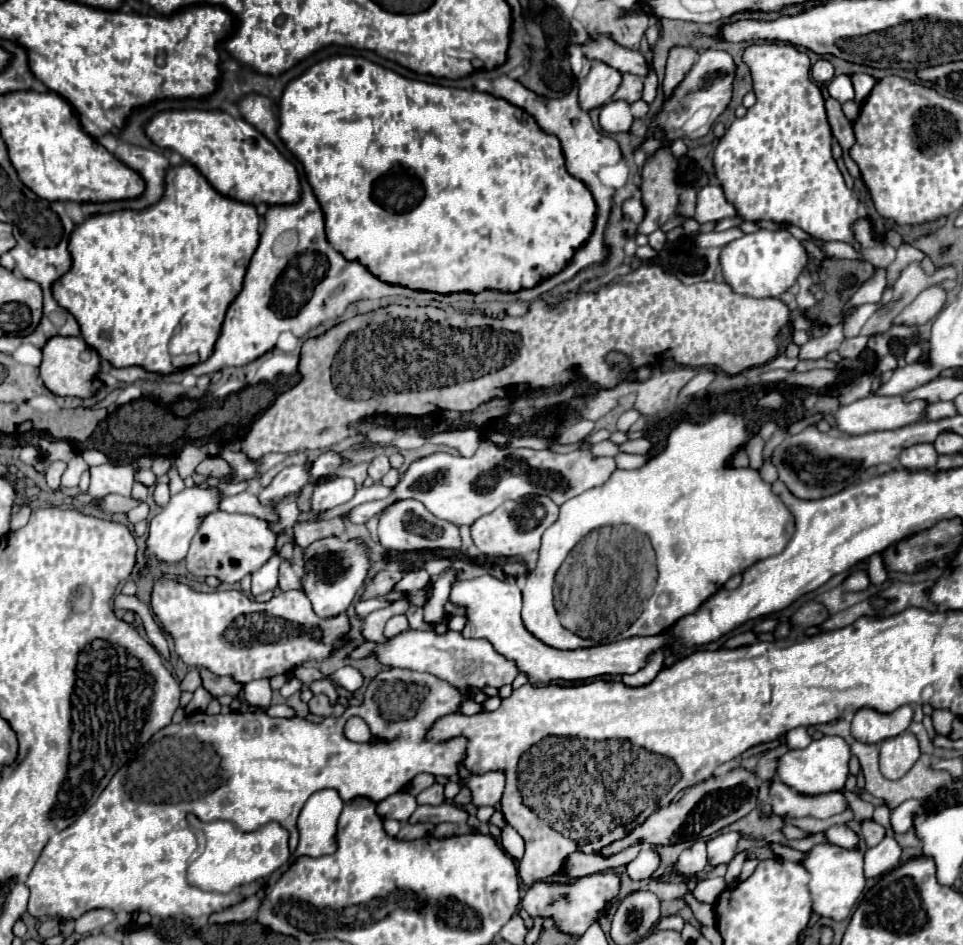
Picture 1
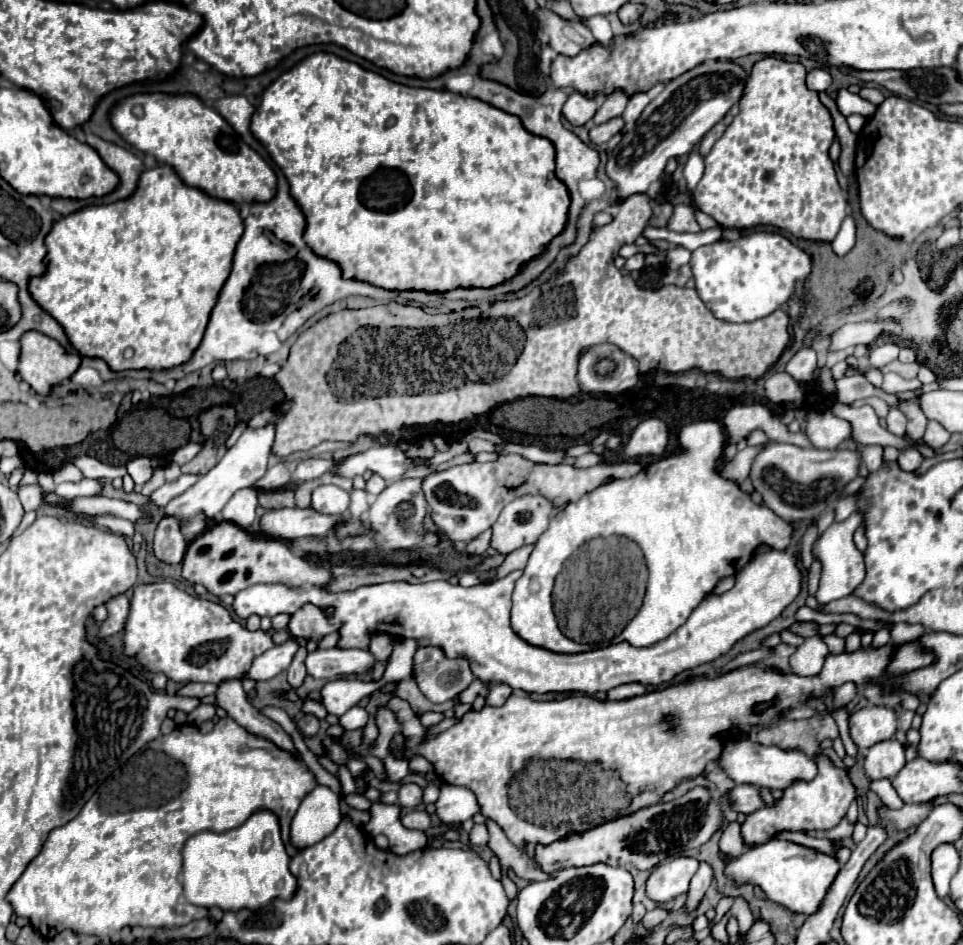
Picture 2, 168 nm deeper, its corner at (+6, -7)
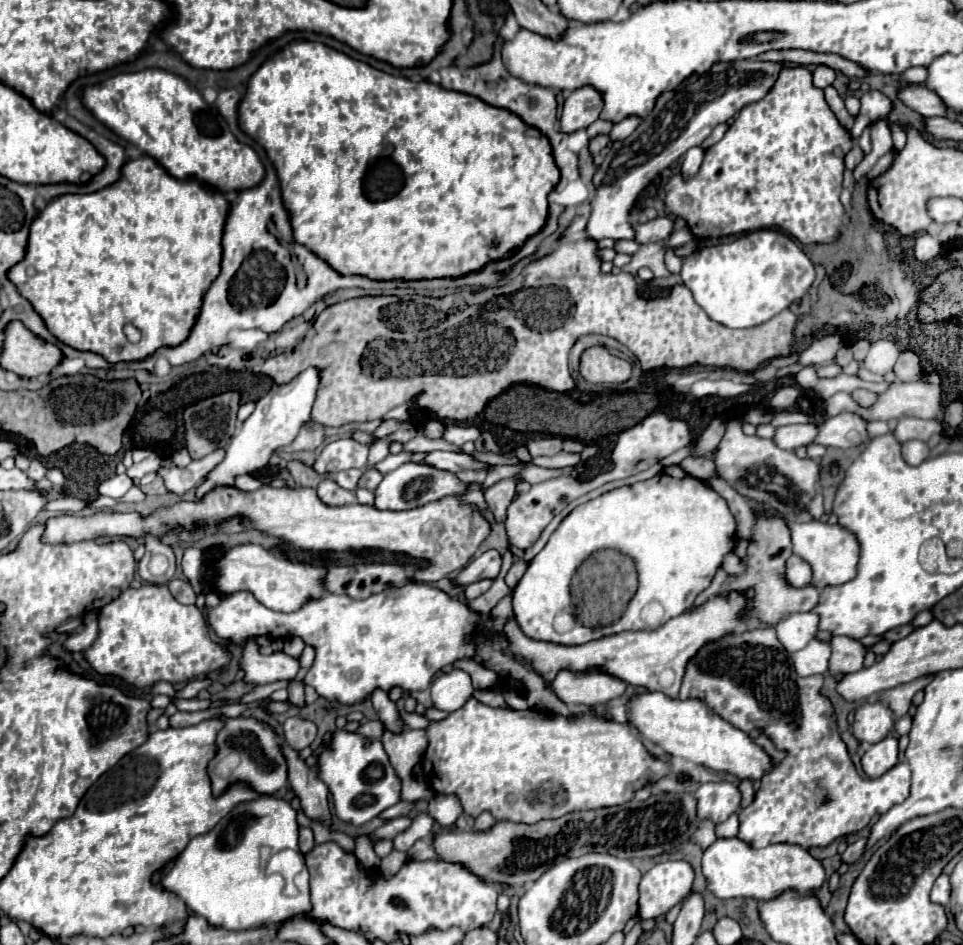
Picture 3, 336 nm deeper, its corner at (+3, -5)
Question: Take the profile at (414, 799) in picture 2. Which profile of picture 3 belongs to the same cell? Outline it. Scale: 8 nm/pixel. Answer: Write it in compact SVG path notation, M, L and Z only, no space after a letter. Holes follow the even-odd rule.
M336 730L330 736L328 748L318 754L316 774L332 794L336 816L354 826L376 818L382 810L400 802L400 778L394 768L386 764L386 752L380 740L368 740L356 732Z

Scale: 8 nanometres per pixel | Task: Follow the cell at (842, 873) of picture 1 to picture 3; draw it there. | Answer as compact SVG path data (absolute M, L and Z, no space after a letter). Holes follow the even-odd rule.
M718 838L704 850L702 874L708 890L722 900L728 898L756 898L768 900L780 896L792 888L798 892L810 892L822 886L824 868L810 856L808 850L796 844L770 844L766 848L750 848L740 838Z

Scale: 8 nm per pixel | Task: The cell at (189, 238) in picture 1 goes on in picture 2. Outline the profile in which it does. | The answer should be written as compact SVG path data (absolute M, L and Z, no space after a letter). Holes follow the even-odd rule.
M163 164L163 166L157 166L153 170L145 170L141 174L139 186L131 198L115 202L115 204L107 204L107 206L89 206L89 208L83 208L81 212L69 214L69 216L61 218L59 222L55 222L53 230L45 238L47 272L39 278L31 278L29 292L31 292L33 300L63 326L63 330L69 336L71 346L81 356L101 358L115 372L123 372L123 370L171 370L171 368L185 364L193 356L193 352L199 348L203 334L205 334L205 328L209 324L209 316L217 304L219 292L221 292L223 284L227 282L227 276L231 274L231 260L233 260L235 244L239 242L239 236L243 236L243 218L241 218L239 210L235 208L235 204L211 198L203 190L183 184L183 180L177 176L177 172L171 166Z

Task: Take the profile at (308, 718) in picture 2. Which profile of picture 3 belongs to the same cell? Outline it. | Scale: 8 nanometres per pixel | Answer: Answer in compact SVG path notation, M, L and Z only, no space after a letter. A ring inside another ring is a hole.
M298 716L294 718L288 718L284 724L282 724L282 730L284 730L284 740L290 748L294 750L302 750L306 746L312 744L312 740L316 738L316 726L314 722L310 720L302 720Z

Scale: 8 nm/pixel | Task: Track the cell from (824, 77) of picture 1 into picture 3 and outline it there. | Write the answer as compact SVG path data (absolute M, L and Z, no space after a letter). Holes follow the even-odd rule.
M816 66L816 70L814 70L814 86L816 88L830 86L834 82L834 78L836 78L834 70L830 70L828 66Z

